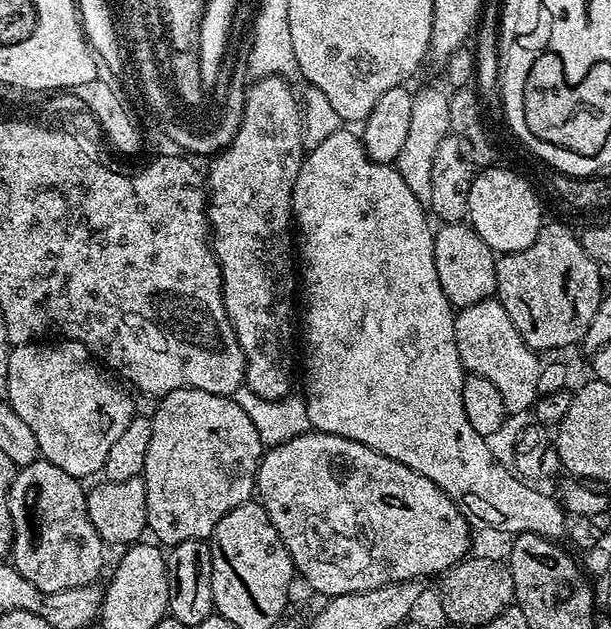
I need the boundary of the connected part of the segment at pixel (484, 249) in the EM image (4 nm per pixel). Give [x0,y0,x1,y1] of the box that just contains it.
[434,223,496,307]

